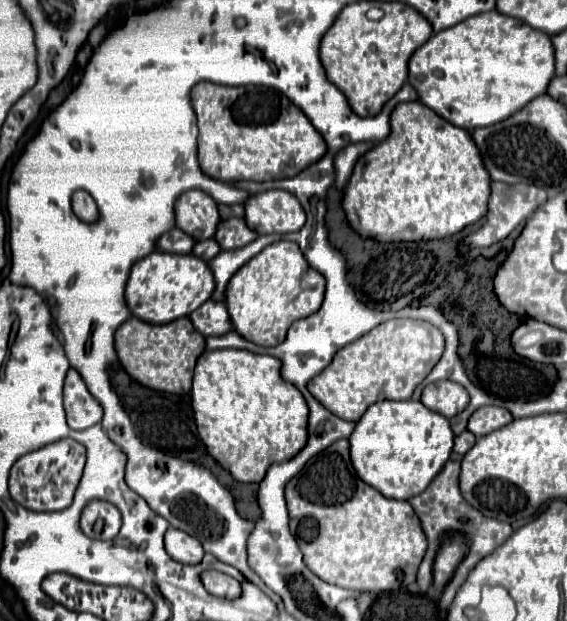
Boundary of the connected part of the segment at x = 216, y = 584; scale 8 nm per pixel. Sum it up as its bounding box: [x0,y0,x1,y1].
[201,570,241,600]

